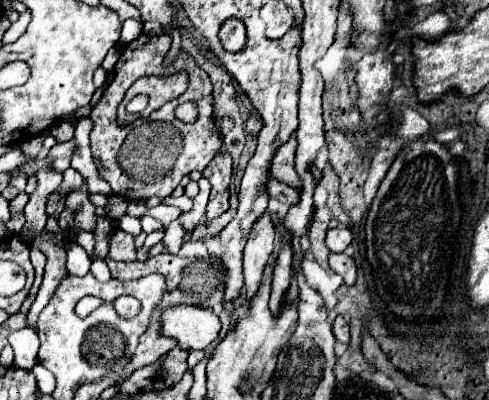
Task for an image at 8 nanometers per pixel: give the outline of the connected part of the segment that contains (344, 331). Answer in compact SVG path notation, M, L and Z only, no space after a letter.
M343 316L335 318L335 322L333 322L333 334L335 334L335 338L339 342L345 342L345 344L349 342L349 324L347 324L347 320Z

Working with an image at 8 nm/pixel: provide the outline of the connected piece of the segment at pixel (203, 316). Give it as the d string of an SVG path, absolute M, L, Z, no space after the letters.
M175 306L163 314L163 334L177 338L179 346L205 350L219 336L221 322L217 314L197 306Z

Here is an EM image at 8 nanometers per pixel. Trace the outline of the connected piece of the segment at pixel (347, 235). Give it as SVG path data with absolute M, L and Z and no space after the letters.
M337 226L337 228L327 230L325 244L327 244L327 248L333 250L333 252L343 252L343 250L351 244L351 240L353 240L351 230L345 228L345 226Z

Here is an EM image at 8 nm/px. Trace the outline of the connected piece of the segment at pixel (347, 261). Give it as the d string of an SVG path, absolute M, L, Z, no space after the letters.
M331 254L331 256L329 256L329 266L331 266L333 272L337 272L337 274L343 276L343 280L345 280L347 286L355 284L357 268L355 268L353 258L349 258L349 256L345 256L345 254Z

